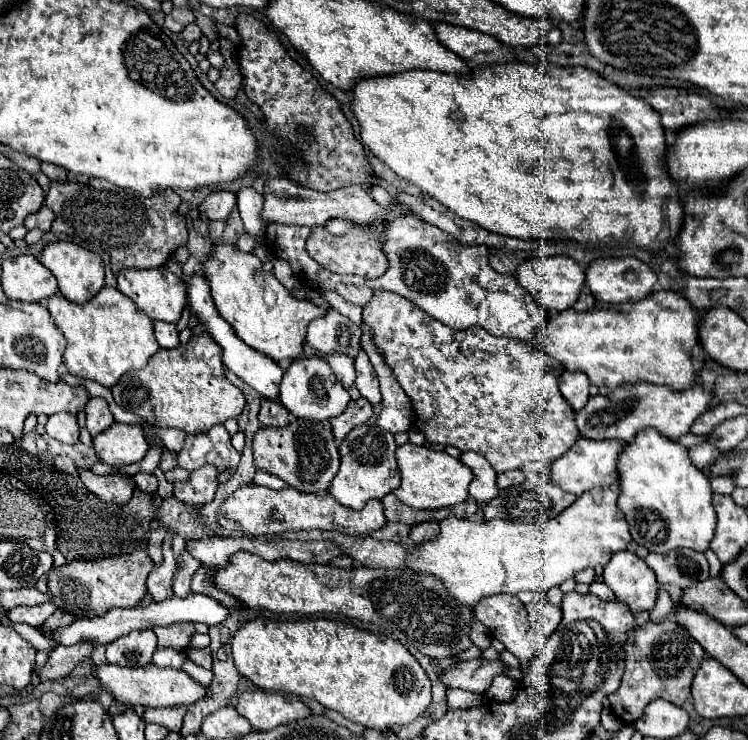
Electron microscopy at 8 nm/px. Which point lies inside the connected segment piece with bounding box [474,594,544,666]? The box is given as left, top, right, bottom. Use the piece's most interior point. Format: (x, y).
(504, 616)

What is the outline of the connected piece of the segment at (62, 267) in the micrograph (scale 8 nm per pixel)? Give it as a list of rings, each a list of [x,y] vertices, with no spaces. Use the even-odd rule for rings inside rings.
[[[64,240],[50,242],[42,250],[40,262],[56,276],[62,296],[68,298],[70,302],[80,302],[82,304],[82,302],[90,300],[92,296],[96,296],[98,290],[104,286],[104,264],[102,264],[102,258],[98,254],[78,246],[78,244],[64,242]]]

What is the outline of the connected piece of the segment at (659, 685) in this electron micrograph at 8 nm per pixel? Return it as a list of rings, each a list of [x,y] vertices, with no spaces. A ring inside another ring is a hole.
[[[668,614],[662,622],[648,620],[644,626],[630,630],[624,652],[626,668],[620,688],[608,696],[614,716],[624,724],[638,720],[644,706],[654,698],[664,698],[682,706],[684,700],[690,696],[694,672],[700,668],[700,662],[706,654],[704,648],[690,636],[690,632],[676,622],[674,614]]]

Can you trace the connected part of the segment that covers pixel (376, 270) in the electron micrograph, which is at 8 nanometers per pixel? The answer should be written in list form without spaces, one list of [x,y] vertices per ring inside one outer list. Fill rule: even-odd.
[[[318,226],[318,228],[312,228],[306,248],[308,248],[308,254],[330,272],[378,278],[386,272],[386,256],[382,256],[382,250],[378,248],[380,238],[382,236],[362,236],[362,232],[348,232],[346,236],[330,236],[328,232],[322,232],[322,226]]]

